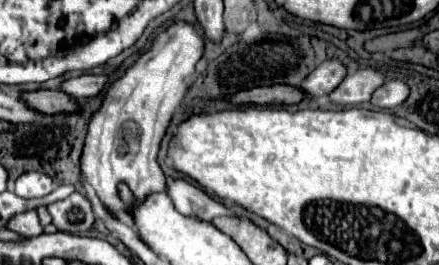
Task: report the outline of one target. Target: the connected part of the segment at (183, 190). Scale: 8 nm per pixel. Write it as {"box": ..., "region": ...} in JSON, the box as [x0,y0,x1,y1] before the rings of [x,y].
{"box":[168,180,236,222],"region":[[[172,180],[168,182],[168,192],[180,214],[186,214],[204,222],[212,222],[216,216],[236,214],[234,210],[228,210],[222,202],[210,198],[206,192],[202,192],[198,186],[190,182]]]}

